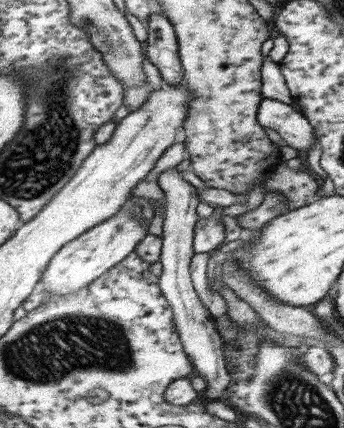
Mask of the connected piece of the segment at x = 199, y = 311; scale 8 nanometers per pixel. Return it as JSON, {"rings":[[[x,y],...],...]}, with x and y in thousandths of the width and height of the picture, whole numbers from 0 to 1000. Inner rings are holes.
{"rings":[[[506,386],[462,407],[453,421],[456,435],[462,435],[477,451],[477,463],[471,465],[477,474],[477,502],[471,507],[468,579],[459,605],[468,614],[468,640],[459,645],[459,671],[474,696],[480,696],[497,717],[500,757],[509,771],[515,771],[515,787],[520,787],[520,801],[526,801],[532,825],[538,825],[558,853],[561,876],[587,883],[593,895],[602,897],[596,928],[602,928],[605,935],[631,937],[631,932],[642,928],[642,918],[672,897],[674,888],[666,874],[660,874],[651,853],[651,834],[645,827],[648,797],[622,764],[622,750],[613,736],[608,736],[608,727],[590,717],[573,687],[561,680],[549,650],[547,621],[549,612],[555,612],[555,598],[564,593],[558,582],[558,547],[570,519],[576,516],[576,507],[567,500],[567,481],[573,481],[576,465],[570,463],[567,439],[520,409],[526,402],[532,400],[515,400]]]}

